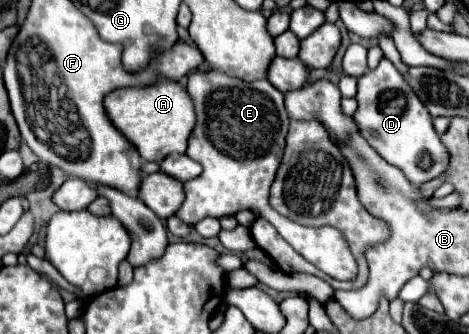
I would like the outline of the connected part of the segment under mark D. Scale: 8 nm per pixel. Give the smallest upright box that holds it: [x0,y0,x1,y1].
[355,58,449,186]

